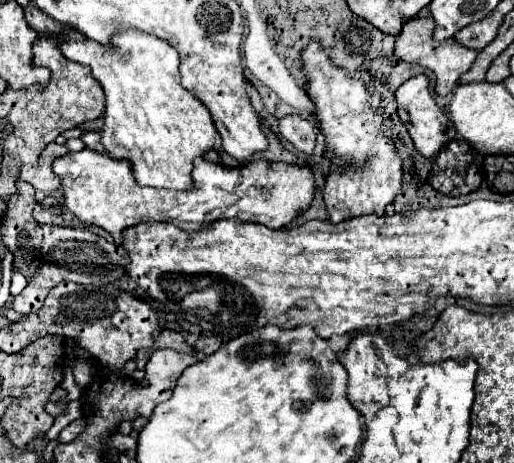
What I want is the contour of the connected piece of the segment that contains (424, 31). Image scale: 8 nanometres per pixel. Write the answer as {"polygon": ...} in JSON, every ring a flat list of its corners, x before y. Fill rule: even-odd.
{"polygon":[[416,17,416,19,406,21,402,33,396,37,396,57,400,57,402,61,418,63,418,65,430,69,436,75,436,93,448,95,458,85,460,75,470,69,478,51,466,49,464,45,456,45,456,41,452,41,452,39,450,41,434,41,432,33,434,33,434,19,432,17,422,17,422,19]]}

